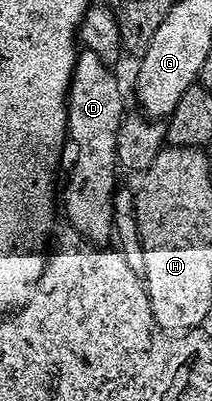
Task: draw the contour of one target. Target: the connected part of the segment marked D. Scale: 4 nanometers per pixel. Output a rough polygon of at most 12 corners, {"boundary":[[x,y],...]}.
{"boundary":[[86,48],[66,98],[76,150],[65,214],[93,244],[114,237],[127,107]]}

